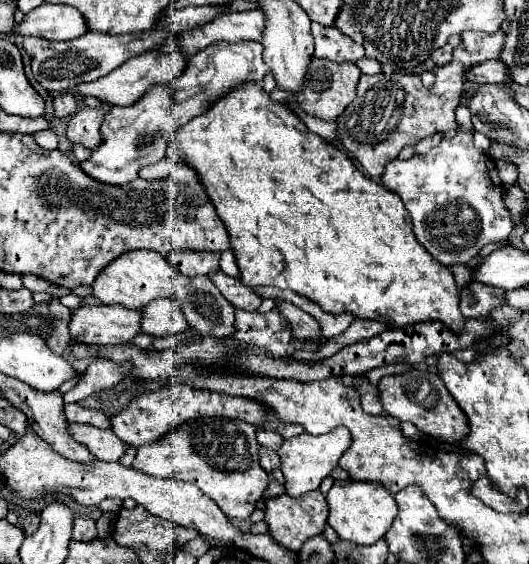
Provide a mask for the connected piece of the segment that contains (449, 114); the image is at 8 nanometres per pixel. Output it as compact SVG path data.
M503 30L497 34L475 34L467 32L461 36L463 44L453 50L453 60L437 68L437 82L431 88L421 84L415 74L403 72L381 72L375 76L361 76L355 100L337 118L337 140L355 158L367 176L379 180L383 166L397 158L403 146L415 146L421 138L433 132L447 132L455 128L455 108L461 104L465 74L479 62L499 58L507 36Z

